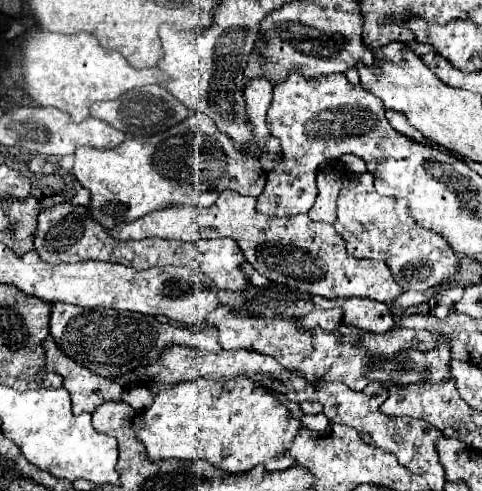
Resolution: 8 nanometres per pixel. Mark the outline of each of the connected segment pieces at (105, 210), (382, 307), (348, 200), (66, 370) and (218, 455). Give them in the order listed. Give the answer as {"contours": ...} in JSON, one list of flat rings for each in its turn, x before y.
{"contours":[[[193,112,183,124,155,134,151,138,129,138,115,148,89,148,81,146,75,152,75,178,83,188,91,192,91,216,103,228,115,228,119,222,131,222,139,216,149,214,151,210,161,210,171,204,193,204,193,206,211,206,223,190,235,190,247,196,259,196,263,192,267,174,253,154,241,154,227,136,215,128,215,122,209,116]],[[337,298,335,302,343,310,345,324,353,324,375,334,389,332,395,326,387,304,375,302,371,298]],[[349,172,344,176,337,198,337,219,333,228,345,240,345,248,353,258,387,262,395,282,403,290,435,290,445,280,451,280,459,270,459,260,447,240,437,232,419,226,403,202,377,194,371,172]],[[47,336,45,340,45,368,49,372,57,372,63,376,63,386,71,394,73,402,73,414,83,414,83,412,95,412,97,406,103,402,115,402,121,400,123,386,117,382,111,382,107,378,101,378,93,374,91,370,83,368,69,356,65,356,55,340]],[[243,374,221,382,197,378,165,388,155,396,153,404,143,410,143,420,145,428,139,432,139,440,145,444,151,460,207,460,209,464,215,464,231,474,247,472,255,464,263,464,269,472,291,468,295,460,289,456,289,448,301,430,301,422,289,414,289,408,277,396,269,394,267,386]]]}

